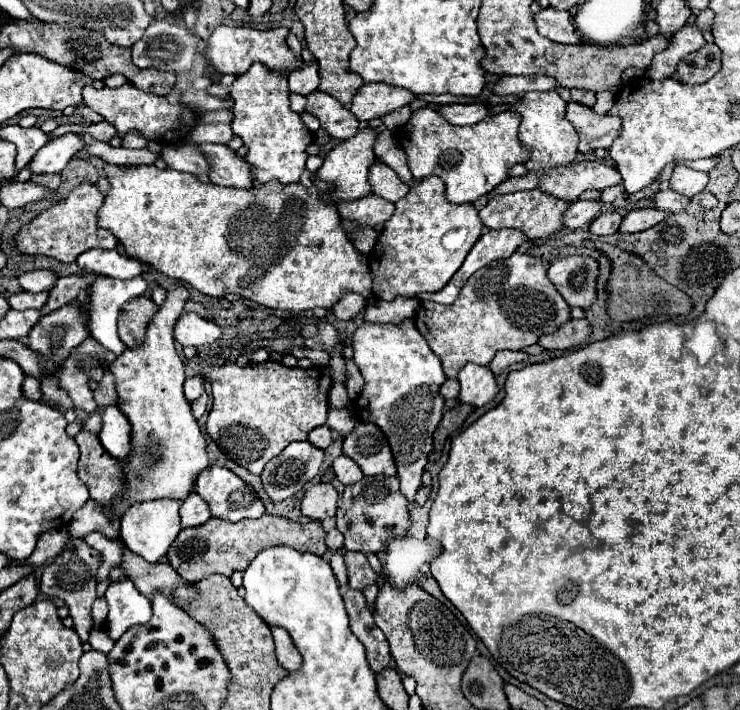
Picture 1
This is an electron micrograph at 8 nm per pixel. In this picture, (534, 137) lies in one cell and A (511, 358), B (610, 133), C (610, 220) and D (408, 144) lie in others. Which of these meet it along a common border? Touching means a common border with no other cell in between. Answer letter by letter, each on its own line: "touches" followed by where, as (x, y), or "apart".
A: apart
B: touches (574, 128)
C: apart
D: touches (518, 134)

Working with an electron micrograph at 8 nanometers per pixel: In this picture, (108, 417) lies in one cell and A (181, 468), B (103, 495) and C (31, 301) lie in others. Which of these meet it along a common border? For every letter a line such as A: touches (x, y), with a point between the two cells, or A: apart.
A: touches (130, 429)
B: touches (106, 450)
C: apart

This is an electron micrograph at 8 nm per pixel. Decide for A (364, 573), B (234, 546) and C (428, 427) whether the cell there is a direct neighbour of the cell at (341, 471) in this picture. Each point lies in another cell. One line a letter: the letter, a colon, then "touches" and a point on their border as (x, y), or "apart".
A: apart
B: apart
C: apart

